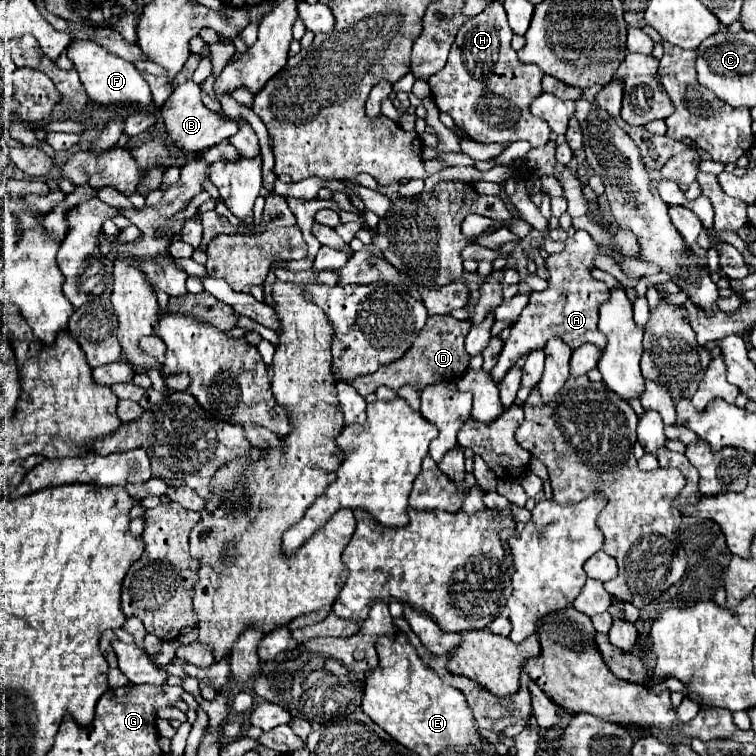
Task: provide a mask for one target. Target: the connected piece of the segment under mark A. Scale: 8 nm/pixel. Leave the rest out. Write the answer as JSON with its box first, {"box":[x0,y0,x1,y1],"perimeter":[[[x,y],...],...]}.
{"box":[492,231,610,381],"perimeter":[[[576,231],[572,237],[568,237],[566,249],[562,253],[550,255],[546,259],[546,267],[550,273],[548,289],[542,293],[530,293],[530,301],[520,313],[518,321],[512,325],[498,365],[492,369],[492,377],[496,381],[500,381],[506,371],[526,353],[530,353],[532,349],[544,349],[550,337],[562,337],[562,341],[566,341],[572,349],[578,349],[584,343],[594,343],[600,349],[606,347],[606,337],[598,331],[598,307],[608,299],[610,289],[602,281],[592,279],[590,275],[590,269],[594,267],[592,261],[596,255],[598,245],[592,241],[592,237],[586,231]]]}

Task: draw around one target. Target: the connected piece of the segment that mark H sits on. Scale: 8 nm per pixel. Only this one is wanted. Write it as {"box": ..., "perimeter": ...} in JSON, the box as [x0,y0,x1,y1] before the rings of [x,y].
{"box":[428,1,548,147],"perimeter":[[[492,1],[480,15],[468,19],[468,23],[458,31],[456,41],[450,49],[448,55],[448,63],[442,71],[438,71],[436,75],[432,75],[428,79],[434,103],[440,111],[448,113],[454,123],[464,129],[464,133],[468,133],[470,139],[478,141],[478,143],[514,143],[514,141],[528,141],[530,145],[538,147],[548,143],[548,123],[540,121],[538,117],[532,117],[532,113],[528,113],[528,105],[532,103],[532,97],[536,97],[536,93],[542,93],[540,89],[540,81],[544,77],[542,69],[538,65],[526,65],[520,63],[516,51],[510,47],[512,41],[512,29],[508,25],[506,19],[506,11],[502,7],[500,1]]]}

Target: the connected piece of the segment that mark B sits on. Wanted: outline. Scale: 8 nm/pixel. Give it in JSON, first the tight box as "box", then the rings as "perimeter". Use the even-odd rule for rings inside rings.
{"box":[162,81,236,153],"perimeter":[[[186,81],[172,91],[168,101],[162,105],[162,119],[172,145],[184,153],[202,153],[236,133],[236,121],[230,121],[204,107],[200,99],[200,85],[194,81]]]}

